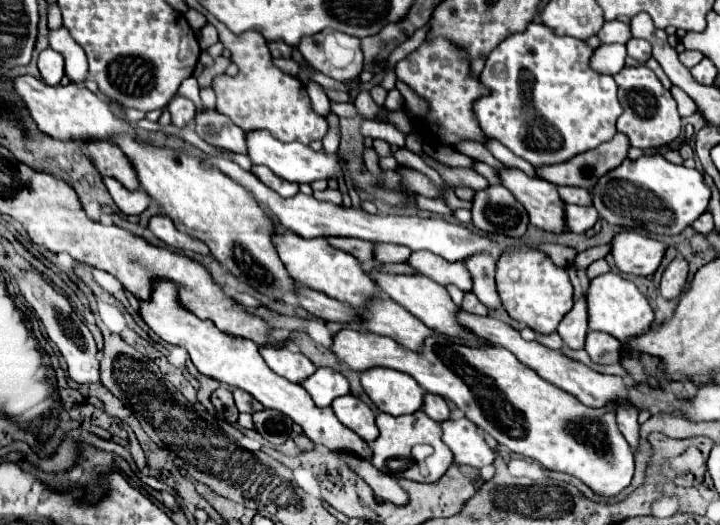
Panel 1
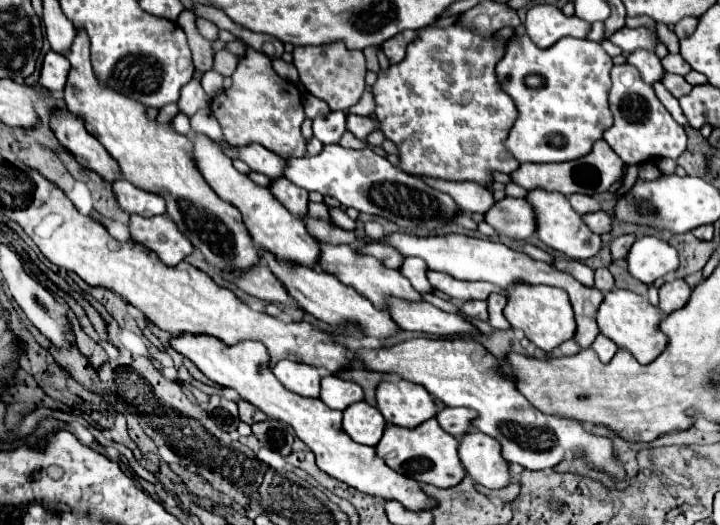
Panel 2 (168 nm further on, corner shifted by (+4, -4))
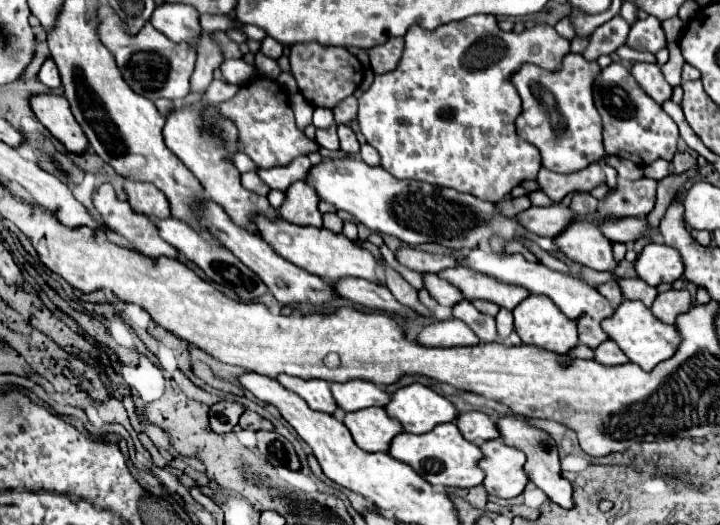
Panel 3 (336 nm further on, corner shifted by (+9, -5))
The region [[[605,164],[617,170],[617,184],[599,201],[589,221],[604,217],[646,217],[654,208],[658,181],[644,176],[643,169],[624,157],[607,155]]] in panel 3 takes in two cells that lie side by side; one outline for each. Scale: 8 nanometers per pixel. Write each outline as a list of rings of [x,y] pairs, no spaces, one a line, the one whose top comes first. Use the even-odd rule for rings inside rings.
[[[607,155],[605,164],[613,166],[617,170],[617,179],[625,181],[635,181],[644,177],[644,172],[641,167],[638,167],[635,162],[632,162],[624,157]]]
[[[644,176],[635,181],[617,179],[617,184],[599,201],[594,215],[589,221],[604,217],[646,217],[654,208],[657,197],[658,181]]]

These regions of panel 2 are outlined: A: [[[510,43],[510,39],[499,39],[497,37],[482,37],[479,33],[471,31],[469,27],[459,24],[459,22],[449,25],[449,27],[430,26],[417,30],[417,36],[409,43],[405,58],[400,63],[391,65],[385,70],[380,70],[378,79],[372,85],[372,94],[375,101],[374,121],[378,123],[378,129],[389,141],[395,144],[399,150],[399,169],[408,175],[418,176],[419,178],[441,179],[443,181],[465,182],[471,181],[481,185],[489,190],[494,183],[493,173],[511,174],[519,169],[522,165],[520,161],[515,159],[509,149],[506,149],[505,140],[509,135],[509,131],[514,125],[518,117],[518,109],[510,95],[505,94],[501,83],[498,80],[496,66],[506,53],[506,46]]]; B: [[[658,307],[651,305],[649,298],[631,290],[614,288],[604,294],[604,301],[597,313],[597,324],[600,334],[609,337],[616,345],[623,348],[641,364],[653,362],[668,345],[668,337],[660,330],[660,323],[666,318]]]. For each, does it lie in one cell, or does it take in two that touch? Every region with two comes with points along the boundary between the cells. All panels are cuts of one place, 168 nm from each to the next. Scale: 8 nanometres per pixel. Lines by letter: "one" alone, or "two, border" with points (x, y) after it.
A: one
B: one

